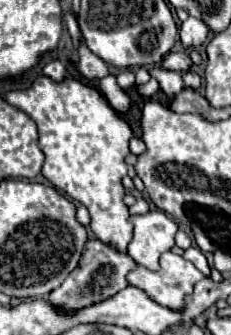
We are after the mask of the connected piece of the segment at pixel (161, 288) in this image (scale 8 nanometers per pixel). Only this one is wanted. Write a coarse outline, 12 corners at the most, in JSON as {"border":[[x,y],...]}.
{"border":[[173,252],[157,272],[135,266],[131,286],[181,310],[203,272]]}

